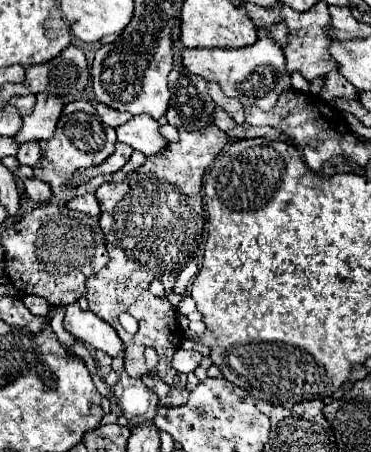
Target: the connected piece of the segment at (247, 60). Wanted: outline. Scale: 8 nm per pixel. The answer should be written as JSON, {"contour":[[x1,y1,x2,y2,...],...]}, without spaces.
{"contour":[[260,37,254,45,240,49,182,47,182,65,194,75,218,83,224,95,240,99,242,105,258,105,264,111,268,111,268,107,274,107,280,91,292,89,290,75,284,67,284,53,268,37]]}

